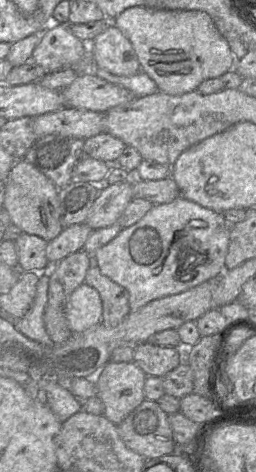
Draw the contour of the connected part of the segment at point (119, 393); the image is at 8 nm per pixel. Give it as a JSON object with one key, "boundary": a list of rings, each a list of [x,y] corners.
{"boundary":[[[109,360],[91,380],[104,404],[104,416],[116,426],[145,400],[146,377],[133,361]]]}

